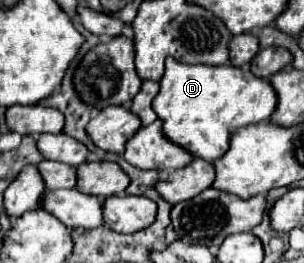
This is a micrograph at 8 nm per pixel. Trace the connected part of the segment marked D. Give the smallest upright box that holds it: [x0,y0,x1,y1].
[153,59,277,161]

